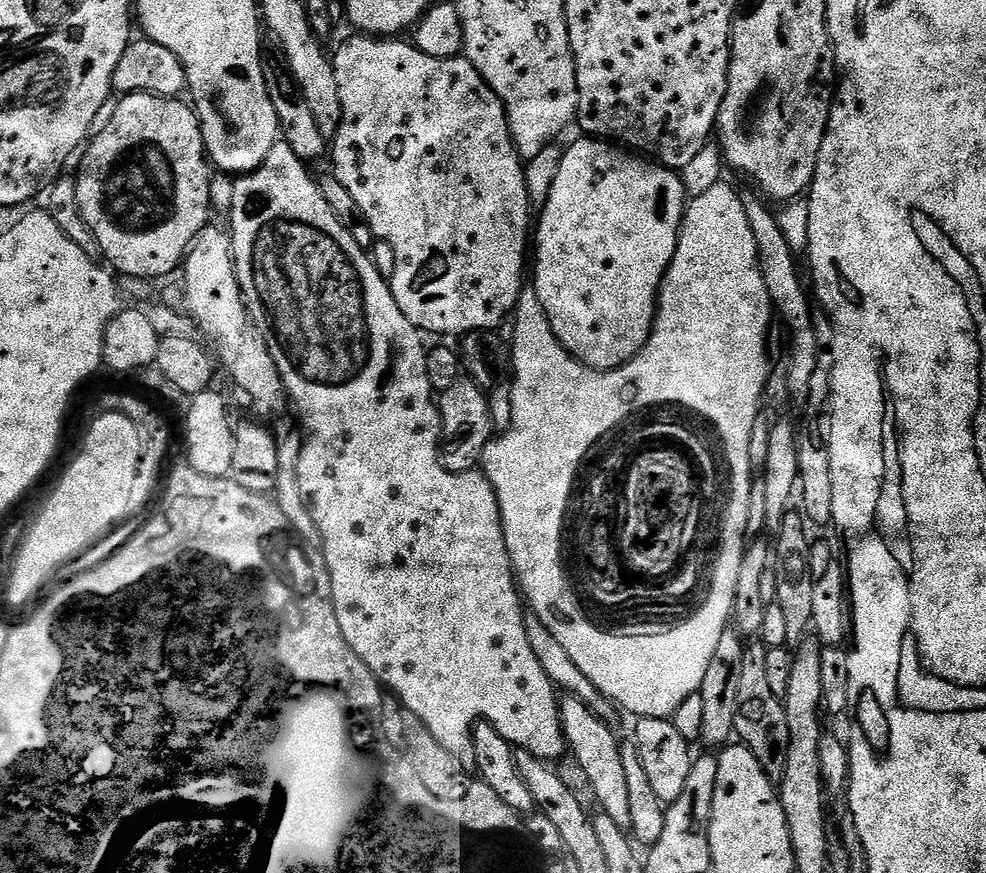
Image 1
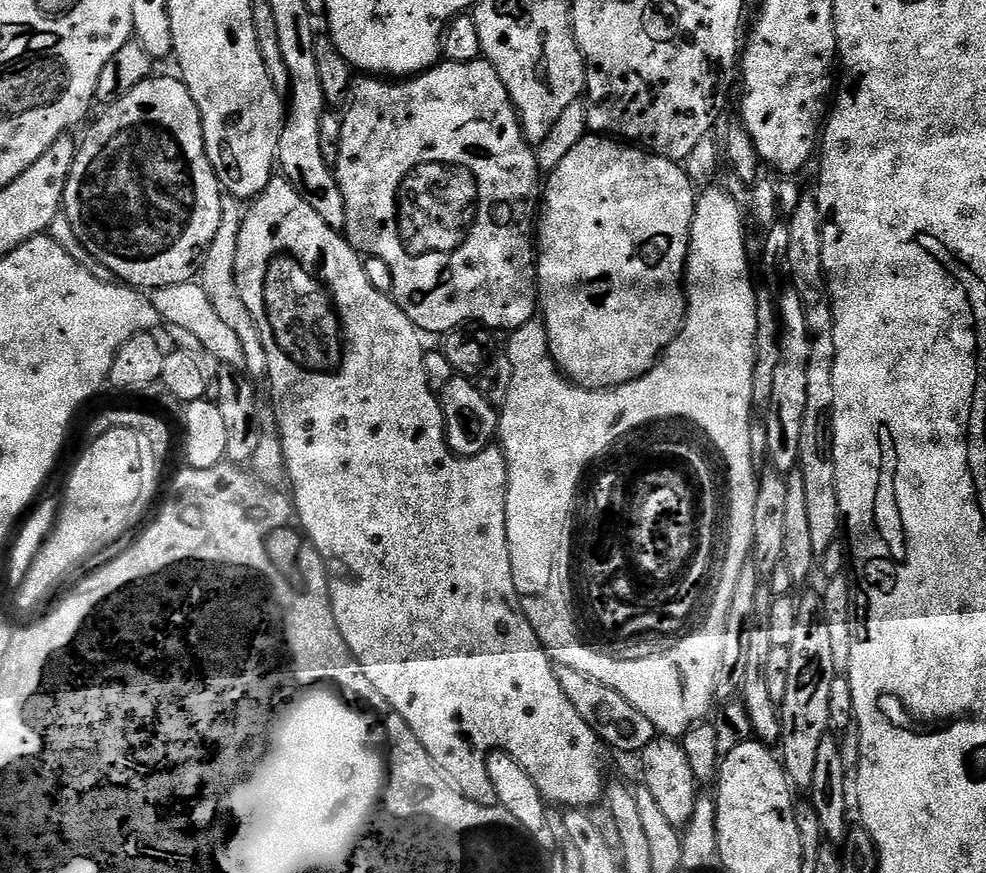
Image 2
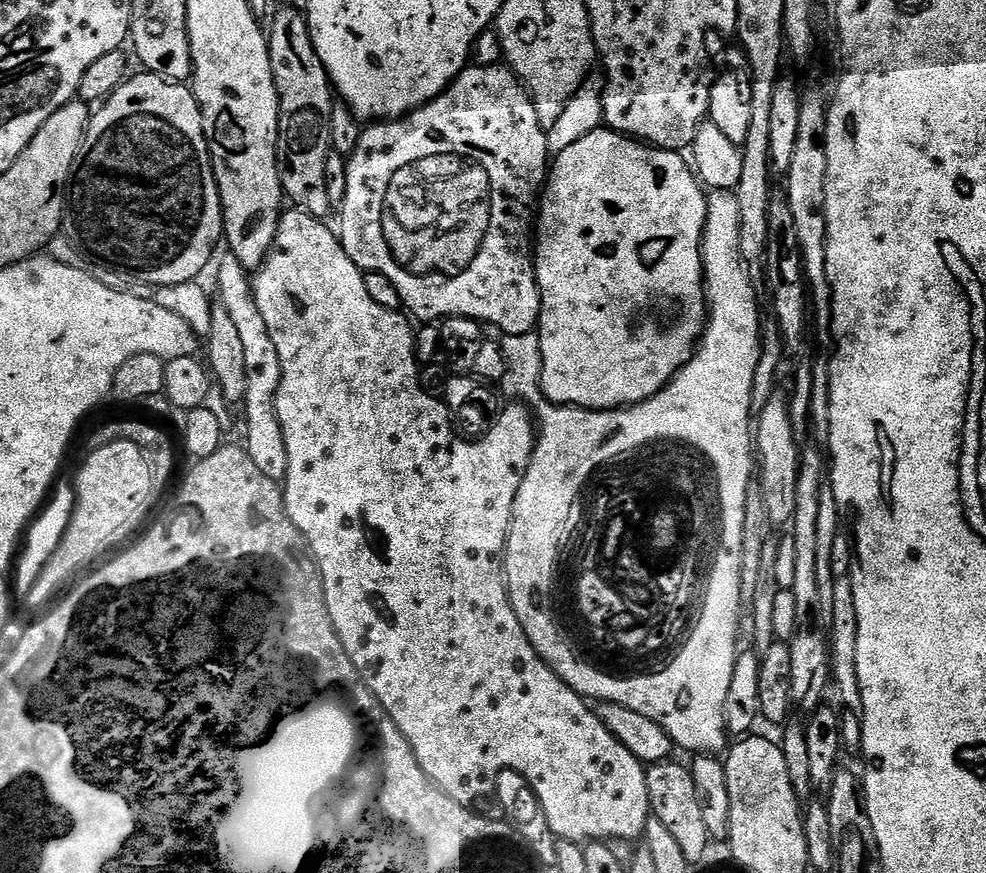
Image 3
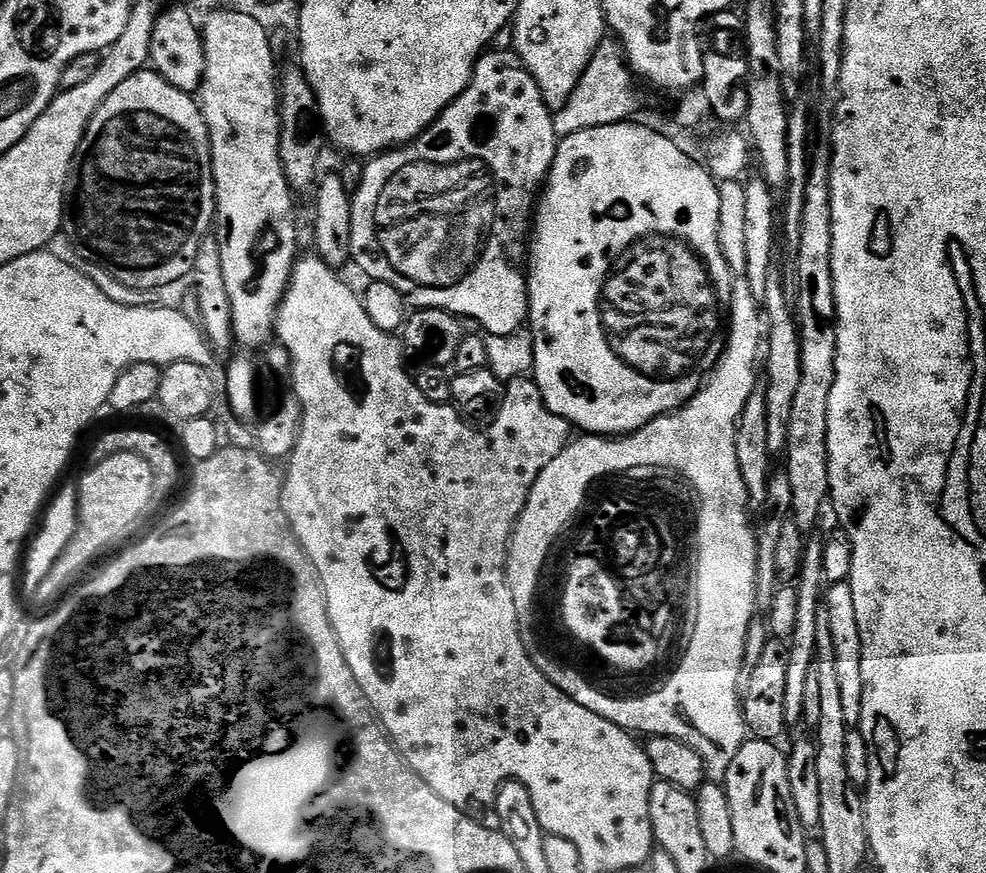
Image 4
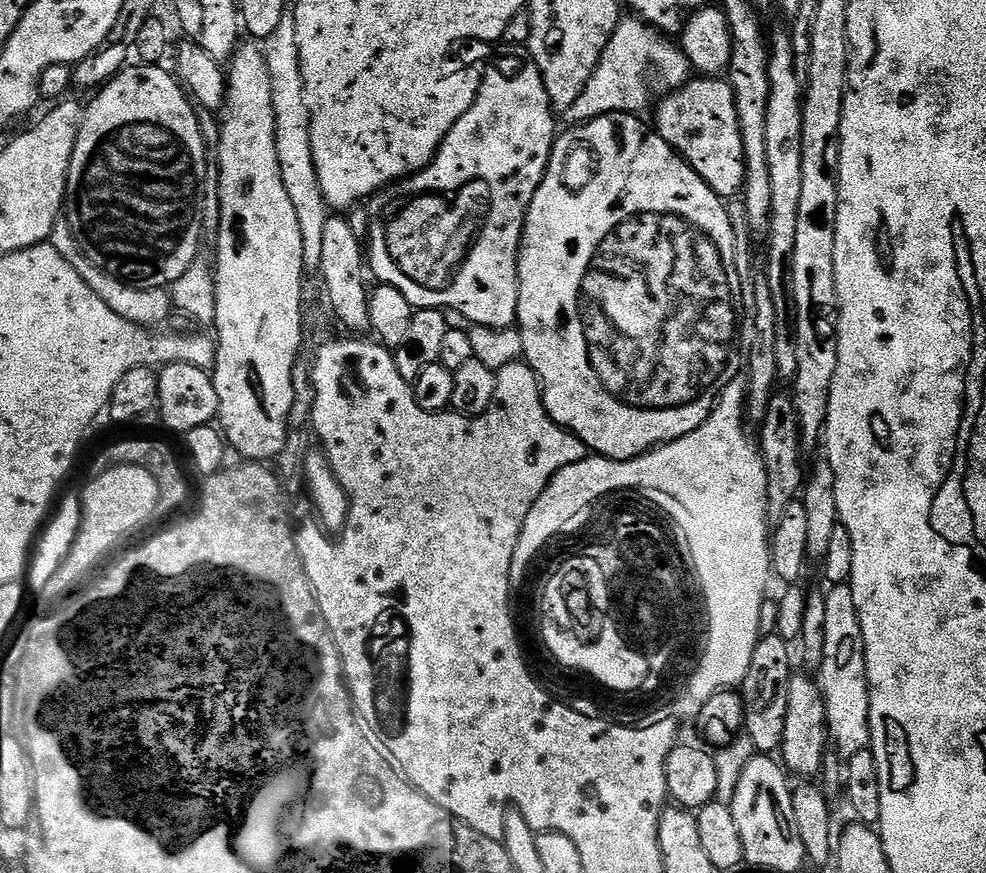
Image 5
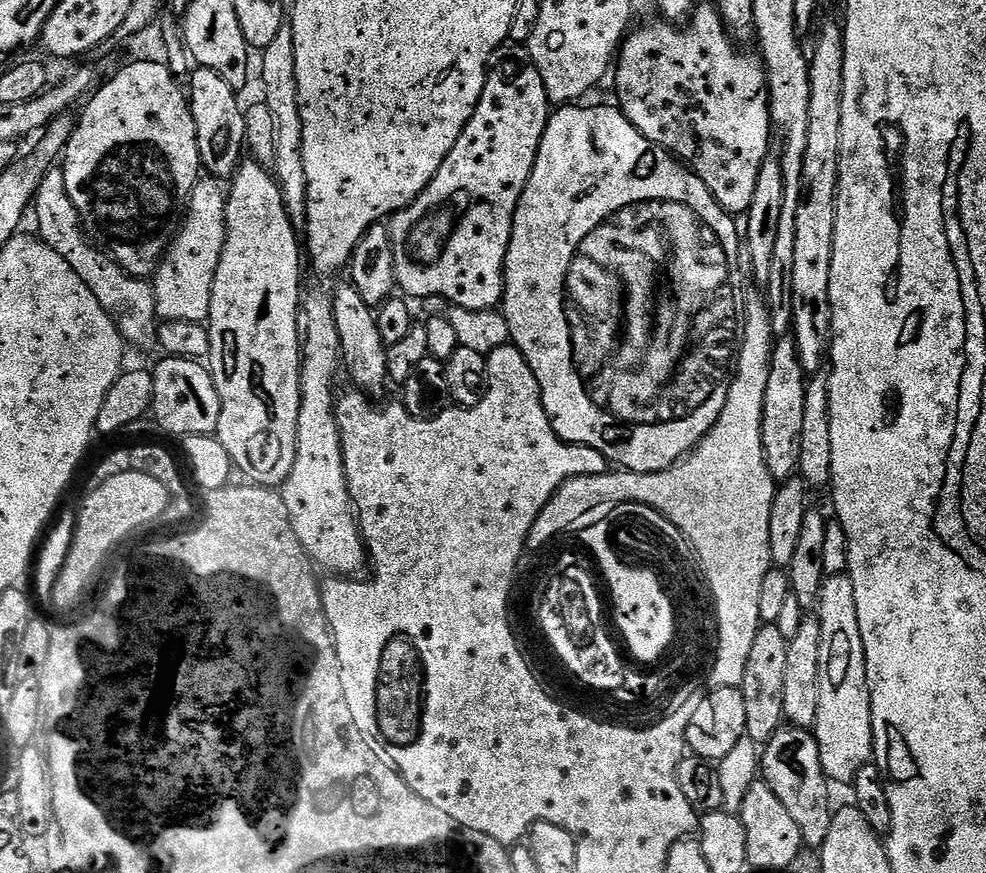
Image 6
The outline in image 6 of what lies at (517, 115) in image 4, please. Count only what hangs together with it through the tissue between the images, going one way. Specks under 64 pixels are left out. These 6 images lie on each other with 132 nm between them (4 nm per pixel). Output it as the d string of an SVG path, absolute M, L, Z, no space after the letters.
M527 47L512 49L513 52L504 50L499 53L466 130L462 130L458 142L454 142L454 150L450 150L438 174L434 174L426 190L418 194L413 204L395 212L390 218L388 233L394 246L396 283L405 297L417 296L420 300L428 300L431 296L441 296L449 300L449 305L466 310L496 310L501 307L504 263L512 237L514 214L534 170L538 146L550 115L550 101L542 74L538 74L538 66L534 66Z

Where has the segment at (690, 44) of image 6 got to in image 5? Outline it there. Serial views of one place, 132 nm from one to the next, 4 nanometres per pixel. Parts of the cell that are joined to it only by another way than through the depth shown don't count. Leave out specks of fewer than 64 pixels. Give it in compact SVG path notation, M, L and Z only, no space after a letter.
M692 78L679 91L663 97L655 108L654 131L707 182L716 196L739 197L745 174L742 134L727 79Z

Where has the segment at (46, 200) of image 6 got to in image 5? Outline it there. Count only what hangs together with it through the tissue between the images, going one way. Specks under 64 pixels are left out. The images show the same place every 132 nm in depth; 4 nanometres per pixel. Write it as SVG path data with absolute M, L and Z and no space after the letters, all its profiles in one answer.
M67 219L57 220L50 233L50 243L54 250L58 250L58 254L62 254L62 258L66 258L66 262L70 262L70 266L74 266L74 270L78 270L78 274L82 274L86 286L90 286L90 290L94 290L94 294L98 294L98 298L102 298L102 302L106 302L106 306L110 306L110 310L118 314L118 318L126 318L126 322L134 322L140 328L149 330L159 329L169 323L174 312L171 295L164 290L143 292L141 288L132 288L129 284L123 284L118 277L106 274L101 268L94 266L94 262L90 262L86 254L80 252Z

